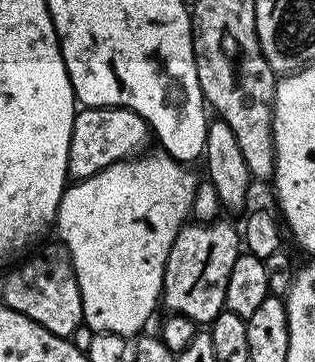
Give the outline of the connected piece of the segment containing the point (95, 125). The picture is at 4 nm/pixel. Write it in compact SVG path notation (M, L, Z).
M80 107L75 114L75 121L73 122L73 134L69 138L69 158L67 159L67 174L68 177L72 181L78 182L84 180L85 178L89 178L93 174L97 174L101 170L105 170L109 166L113 166L119 160L125 160L131 157L134 157L136 153L140 151L139 148L143 143L146 142L148 136L149 140L149 129L147 123L145 123L140 116L133 110L129 110L128 108L84 108Z

